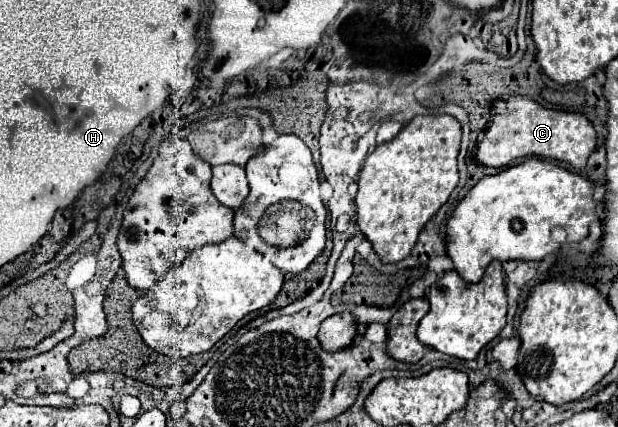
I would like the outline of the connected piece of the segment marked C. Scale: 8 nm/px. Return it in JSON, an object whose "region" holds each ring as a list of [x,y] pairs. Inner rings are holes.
{"region":[[[514,95],[506,101],[506,113],[494,115],[488,129],[484,131],[484,137],[478,143],[478,161],[486,167],[508,167],[514,159],[536,155],[536,157],[552,157],[558,161],[566,161],[572,167],[582,169],[586,165],[588,155],[594,151],[594,147],[596,147],[596,131],[592,121],[584,113],[546,109],[526,95]]]}

